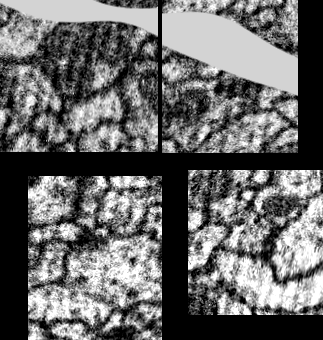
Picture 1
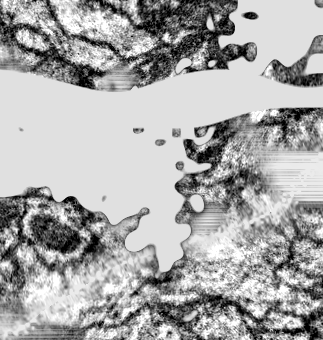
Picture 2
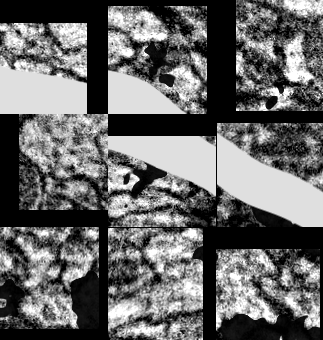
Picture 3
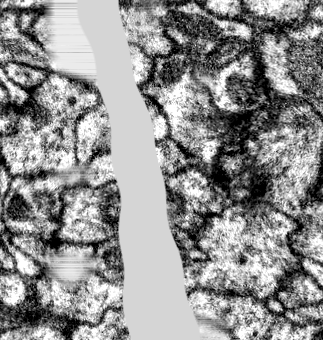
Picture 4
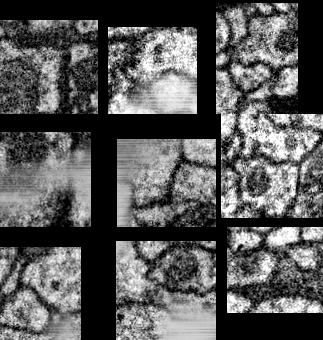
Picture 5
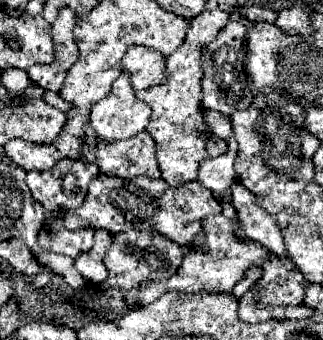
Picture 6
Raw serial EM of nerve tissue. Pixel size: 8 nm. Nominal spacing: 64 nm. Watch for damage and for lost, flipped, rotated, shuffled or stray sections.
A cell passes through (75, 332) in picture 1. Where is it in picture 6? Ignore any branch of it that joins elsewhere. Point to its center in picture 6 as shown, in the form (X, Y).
(283, 284)

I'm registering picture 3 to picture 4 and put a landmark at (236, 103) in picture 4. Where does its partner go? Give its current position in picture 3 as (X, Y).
(252, 82)

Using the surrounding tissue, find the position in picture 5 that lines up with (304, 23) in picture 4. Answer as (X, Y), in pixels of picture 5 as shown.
(15, 44)

